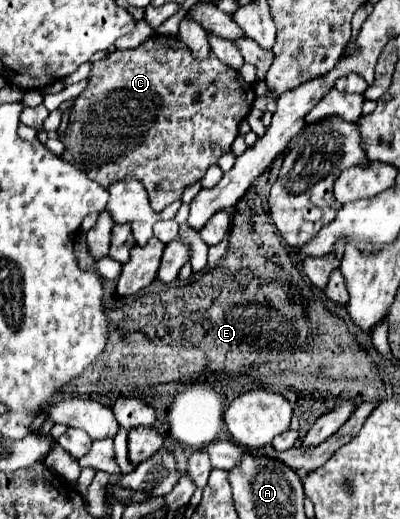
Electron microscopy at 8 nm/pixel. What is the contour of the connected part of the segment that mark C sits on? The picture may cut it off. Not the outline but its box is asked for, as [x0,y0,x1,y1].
[62,36,254,212]

